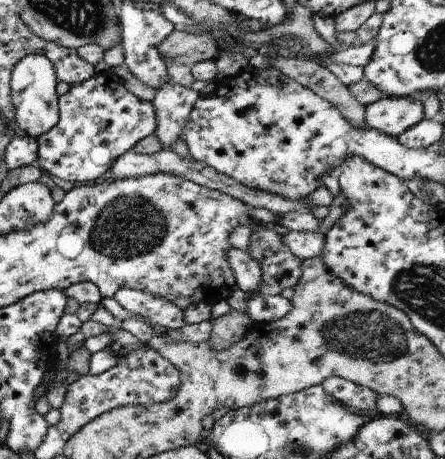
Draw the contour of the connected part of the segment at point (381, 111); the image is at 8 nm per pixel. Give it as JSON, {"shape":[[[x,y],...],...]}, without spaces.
{"shape":[[[386,96],[365,106],[364,122],[382,134],[397,138],[405,130],[423,119],[423,106],[408,96]]]}

